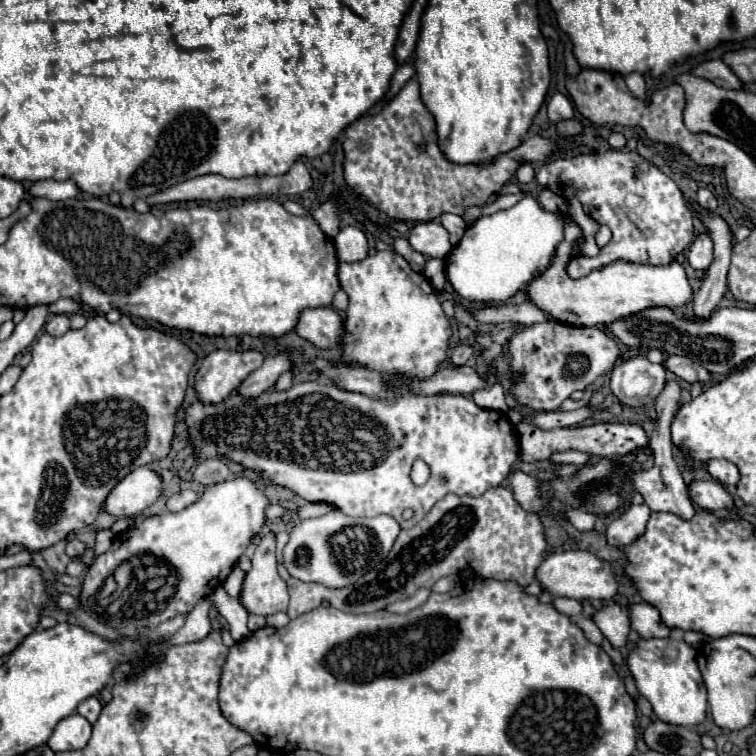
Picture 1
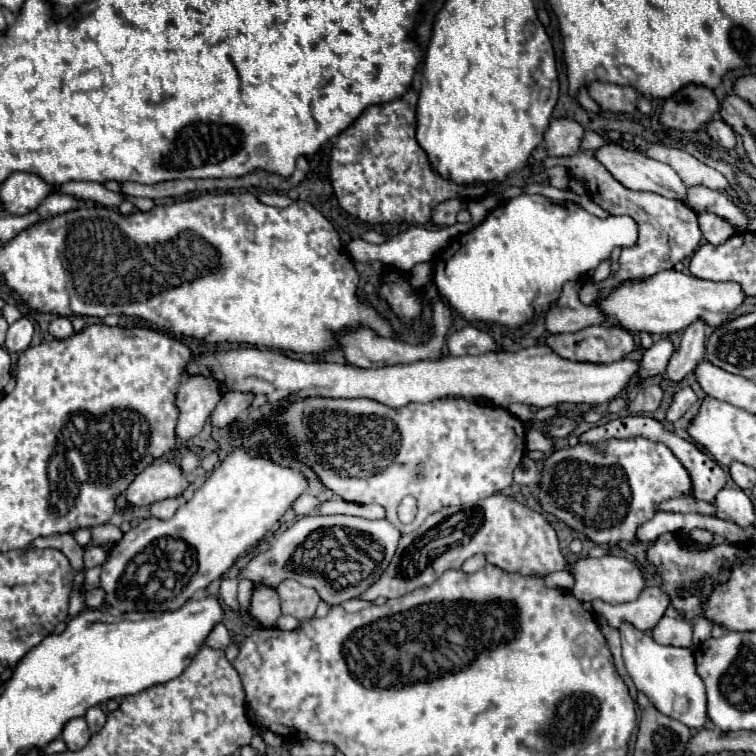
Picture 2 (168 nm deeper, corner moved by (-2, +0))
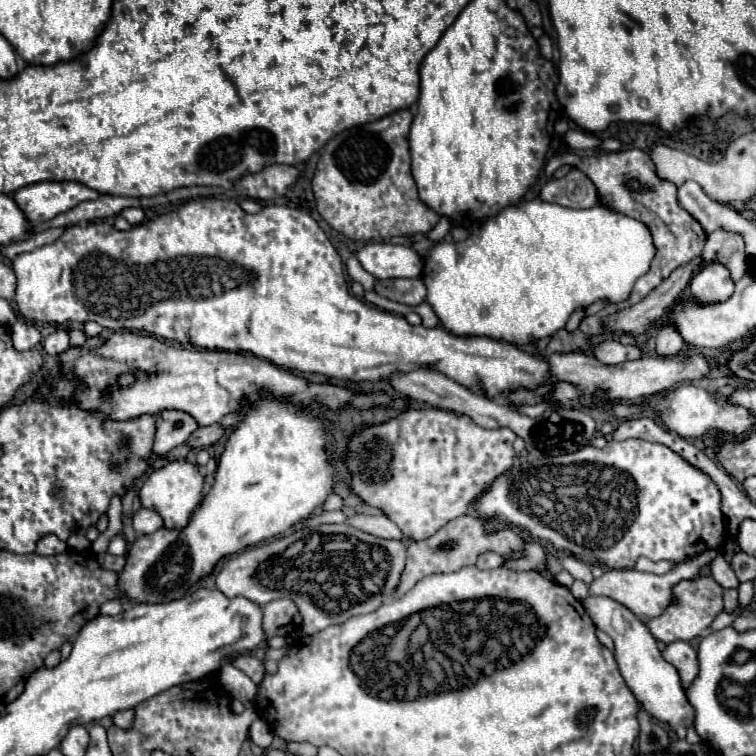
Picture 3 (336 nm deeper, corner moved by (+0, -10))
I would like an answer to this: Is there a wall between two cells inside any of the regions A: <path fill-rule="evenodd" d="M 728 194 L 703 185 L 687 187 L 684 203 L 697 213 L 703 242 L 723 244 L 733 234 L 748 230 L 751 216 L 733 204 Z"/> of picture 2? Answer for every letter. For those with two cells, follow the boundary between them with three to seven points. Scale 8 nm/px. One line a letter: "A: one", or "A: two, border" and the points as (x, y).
A: two, border (697, 213), (699, 211), (715, 213), (726, 219), (737, 232)

